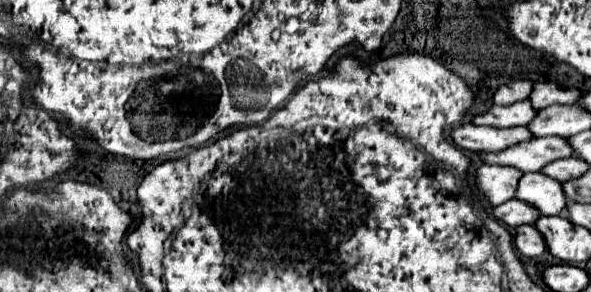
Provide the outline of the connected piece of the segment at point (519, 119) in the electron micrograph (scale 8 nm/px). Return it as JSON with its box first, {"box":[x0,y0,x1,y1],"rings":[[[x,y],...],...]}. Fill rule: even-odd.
{"box":[473,101,537,127],"rings":[[[519,101],[507,107],[493,105],[485,115],[479,115],[473,119],[475,125],[486,125],[491,127],[515,127],[515,125],[529,125],[533,121],[537,109],[533,109],[531,101]]]}

